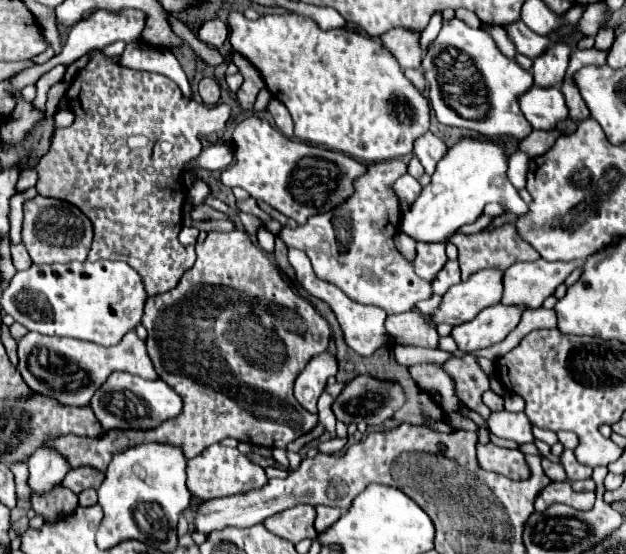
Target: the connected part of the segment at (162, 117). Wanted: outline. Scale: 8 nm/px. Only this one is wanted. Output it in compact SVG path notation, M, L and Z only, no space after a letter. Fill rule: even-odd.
M90 50L88 64L74 76L66 90L68 108L76 116L74 124L54 130L50 150L34 168L38 172L36 188L42 196L68 200L90 218L94 224L94 242L88 254L90 262L128 262L140 274L146 294L156 296L172 290L182 274L196 262L194 246L184 246L178 240L178 230L182 228L182 202L186 200L186 186L180 178L190 160L200 156L200 136L224 130L230 118L230 106L218 104L206 108L204 104L186 98L178 84L168 76L124 68L118 60L120 56L112 58L102 54L102 50Z

